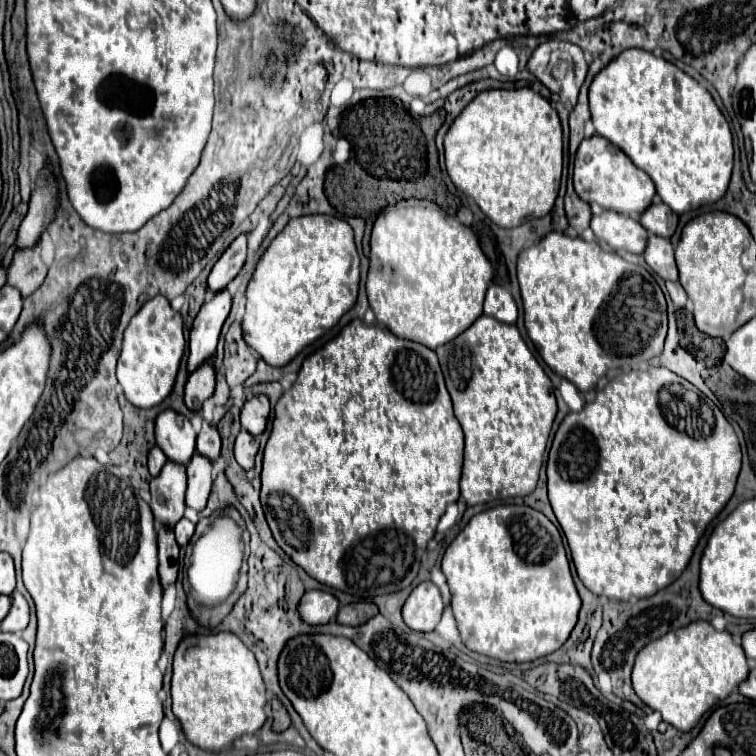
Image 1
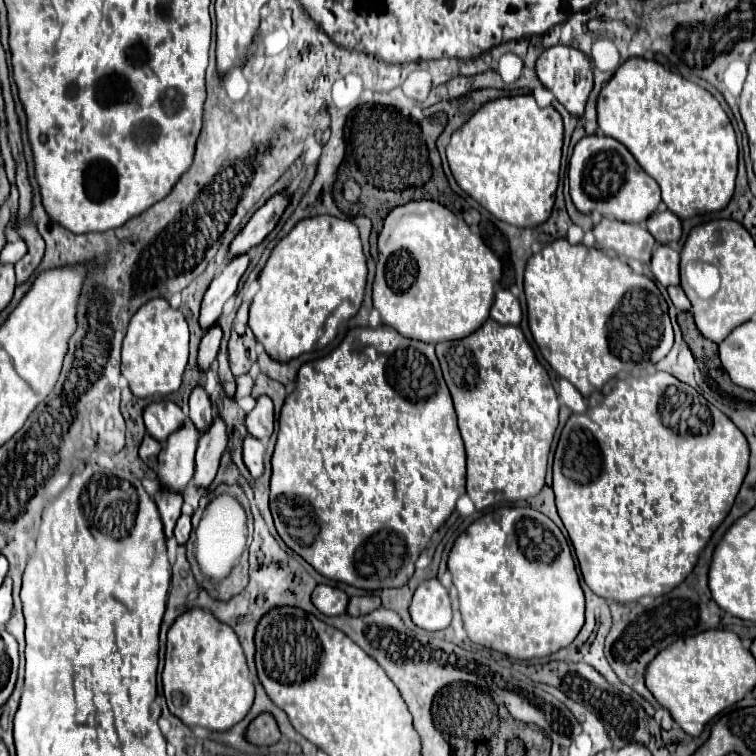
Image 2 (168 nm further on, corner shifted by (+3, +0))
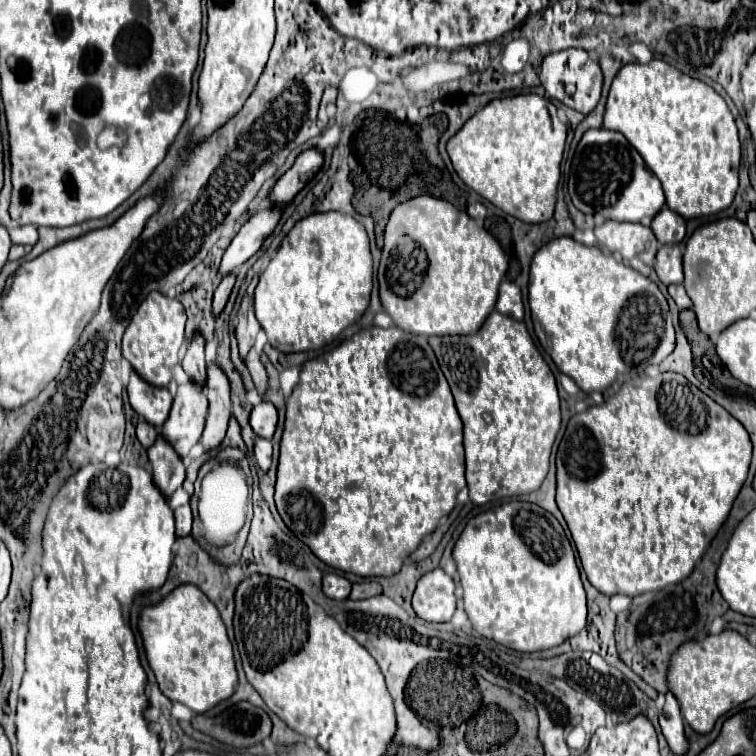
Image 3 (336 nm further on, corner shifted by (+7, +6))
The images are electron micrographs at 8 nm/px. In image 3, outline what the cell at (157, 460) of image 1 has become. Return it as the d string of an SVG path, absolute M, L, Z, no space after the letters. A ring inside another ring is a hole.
M141 420L141 422L137 424L137 440L141 442L141 446L143 446L143 448L153 446L157 436L159 436L159 434L157 434L157 430L155 430L155 428L153 428L149 422Z

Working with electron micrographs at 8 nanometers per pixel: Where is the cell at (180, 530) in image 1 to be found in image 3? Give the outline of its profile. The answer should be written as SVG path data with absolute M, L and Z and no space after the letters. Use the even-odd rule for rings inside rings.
M187 504L175 508L175 528L177 528L175 534L177 536L189 536L191 522L193 522L193 516L191 516L191 508Z

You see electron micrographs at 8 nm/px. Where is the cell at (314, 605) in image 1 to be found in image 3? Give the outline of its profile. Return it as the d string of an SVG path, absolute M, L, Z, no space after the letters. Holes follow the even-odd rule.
M327 574L323 576L323 594L327 594L327 598L335 598L335 600L345 600L351 592L351 582L339 574Z

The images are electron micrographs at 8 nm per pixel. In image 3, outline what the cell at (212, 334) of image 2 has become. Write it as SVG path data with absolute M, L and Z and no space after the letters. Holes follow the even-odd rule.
M229 274L229 276L225 276L223 282L217 286L215 296L213 296L213 314L215 314L215 316L219 316L219 314L223 312L225 304L227 304L227 298L229 298L229 294L231 294L233 284L235 284L235 276Z

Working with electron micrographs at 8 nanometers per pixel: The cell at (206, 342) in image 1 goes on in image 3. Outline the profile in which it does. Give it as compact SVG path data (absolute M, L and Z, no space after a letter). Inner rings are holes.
M263 208L259 214L249 218L225 250L223 260L219 264L219 278L235 272L235 268L247 262L261 248L263 240L273 232L279 218L281 208Z

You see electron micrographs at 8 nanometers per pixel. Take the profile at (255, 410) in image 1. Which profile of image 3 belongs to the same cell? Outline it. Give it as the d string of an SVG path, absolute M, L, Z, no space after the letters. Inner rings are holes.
M259 402L253 410L251 410L251 416L249 416L249 424L253 428L253 432L257 436L263 436L263 438L271 438L273 432L275 432L275 426L277 426L277 410L273 406L273 402Z

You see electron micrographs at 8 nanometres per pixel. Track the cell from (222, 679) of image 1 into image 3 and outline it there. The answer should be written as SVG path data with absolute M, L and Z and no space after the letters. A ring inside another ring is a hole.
M179 586L157 606L145 608L139 616L139 630L149 666L171 702L181 702L195 714L203 714L233 696L239 682L233 646L219 610L197 586Z

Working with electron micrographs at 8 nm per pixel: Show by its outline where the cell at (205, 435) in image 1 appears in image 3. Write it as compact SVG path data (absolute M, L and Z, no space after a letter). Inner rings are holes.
M197 334L189 342L187 352L183 356L183 362L181 362L181 366L187 372L187 376L191 378L191 382L199 382L201 386L207 384L207 368L205 368L203 350L205 350L205 340Z

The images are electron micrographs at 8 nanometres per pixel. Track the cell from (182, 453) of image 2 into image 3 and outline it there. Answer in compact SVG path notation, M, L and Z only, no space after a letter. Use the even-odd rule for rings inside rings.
M193 382L179 384L171 414L161 428L163 438L179 450L179 458L187 458L189 450L199 442L207 416L207 398L203 388Z

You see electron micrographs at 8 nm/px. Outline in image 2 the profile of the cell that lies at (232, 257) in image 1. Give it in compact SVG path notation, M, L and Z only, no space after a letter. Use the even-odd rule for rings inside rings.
M285 192L271 196L247 222L247 226L235 236L231 242L231 256L249 252L253 246L263 242L263 238L277 226L285 208L289 206L289 198Z

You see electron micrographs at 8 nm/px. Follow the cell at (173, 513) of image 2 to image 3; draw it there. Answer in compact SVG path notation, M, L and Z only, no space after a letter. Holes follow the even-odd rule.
M159 436L155 446L147 450L149 462L153 466L153 482L165 494L165 498L171 498L171 494L181 488L185 480L185 466L181 458L175 454L175 450Z

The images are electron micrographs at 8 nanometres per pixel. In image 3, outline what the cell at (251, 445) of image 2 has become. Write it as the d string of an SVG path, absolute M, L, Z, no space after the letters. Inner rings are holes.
M255 438L255 446L253 446L253 454L255 454L255 460L257 460L257 466L267 472L269 466L271 466L271 456L273 456L273 450L271 450L271 442L267 438Z

